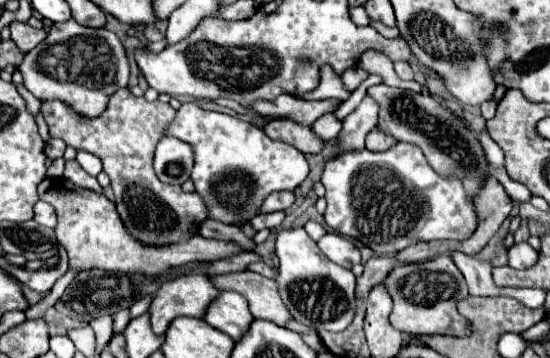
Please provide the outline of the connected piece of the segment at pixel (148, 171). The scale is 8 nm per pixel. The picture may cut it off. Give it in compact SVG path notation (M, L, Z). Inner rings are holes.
M120 88L112 94L108 110L98 118L84 118L58 100L44 102L42 116L52 138L60 138L68 146L96 154L102 160L104 172L112 180L118 214L130 234L142 244L162 246L184 240L186 234L196 232L196 226L206 218L206 206L200 196L194 192L186 194L180 186L164 184L154 174L156 144L166 136L166 128L176 116L170 104L160 100L148 102L144 96L138 98L128 92L128 88Z

